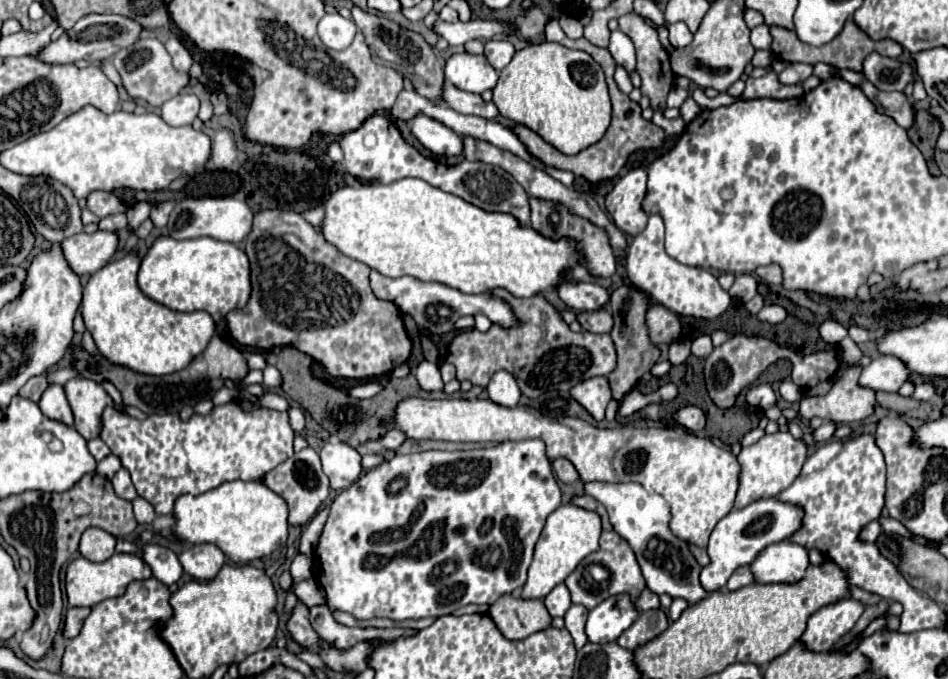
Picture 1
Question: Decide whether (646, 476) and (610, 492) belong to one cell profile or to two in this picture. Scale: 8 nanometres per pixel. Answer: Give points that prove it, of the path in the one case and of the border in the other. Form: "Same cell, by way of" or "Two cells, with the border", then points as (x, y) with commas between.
Two cells, with the border (584, 482), (639, 483), (647, 492), (661, 495), (670, 506), (670, 531), (676, 537), (687, 542)

